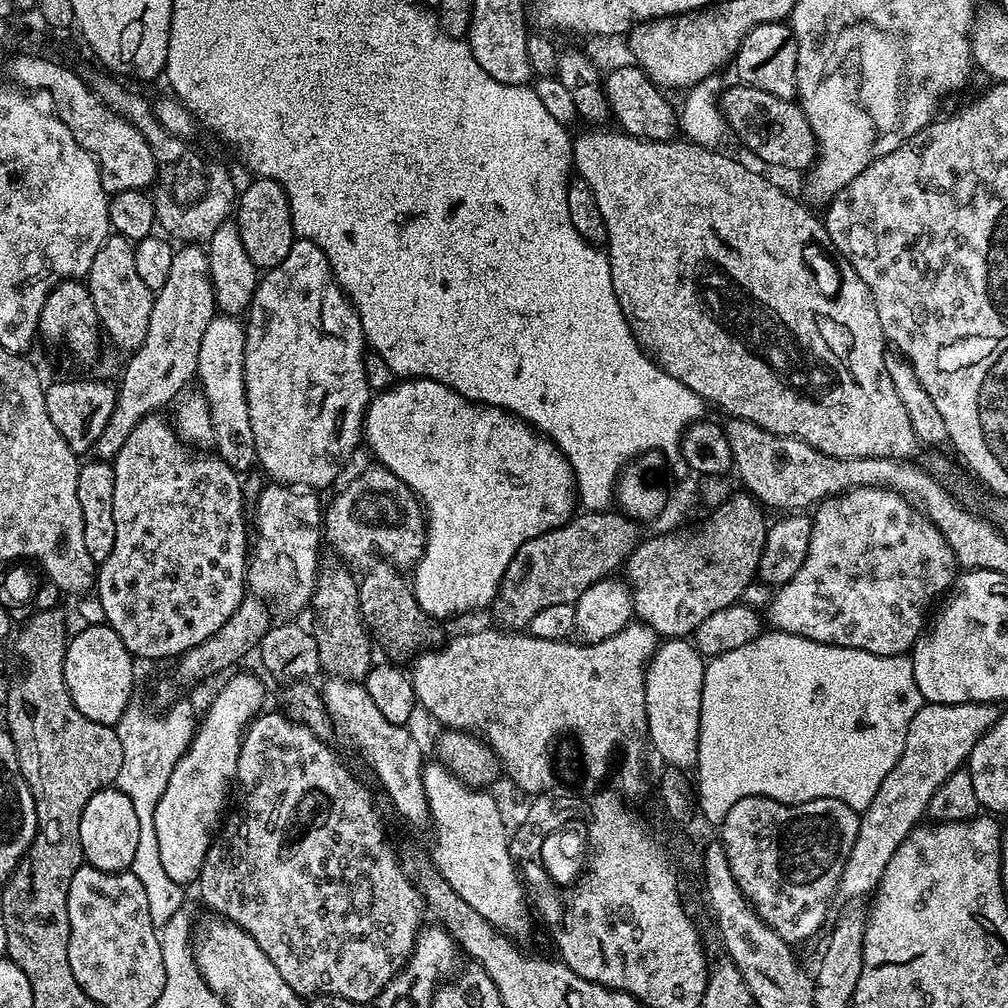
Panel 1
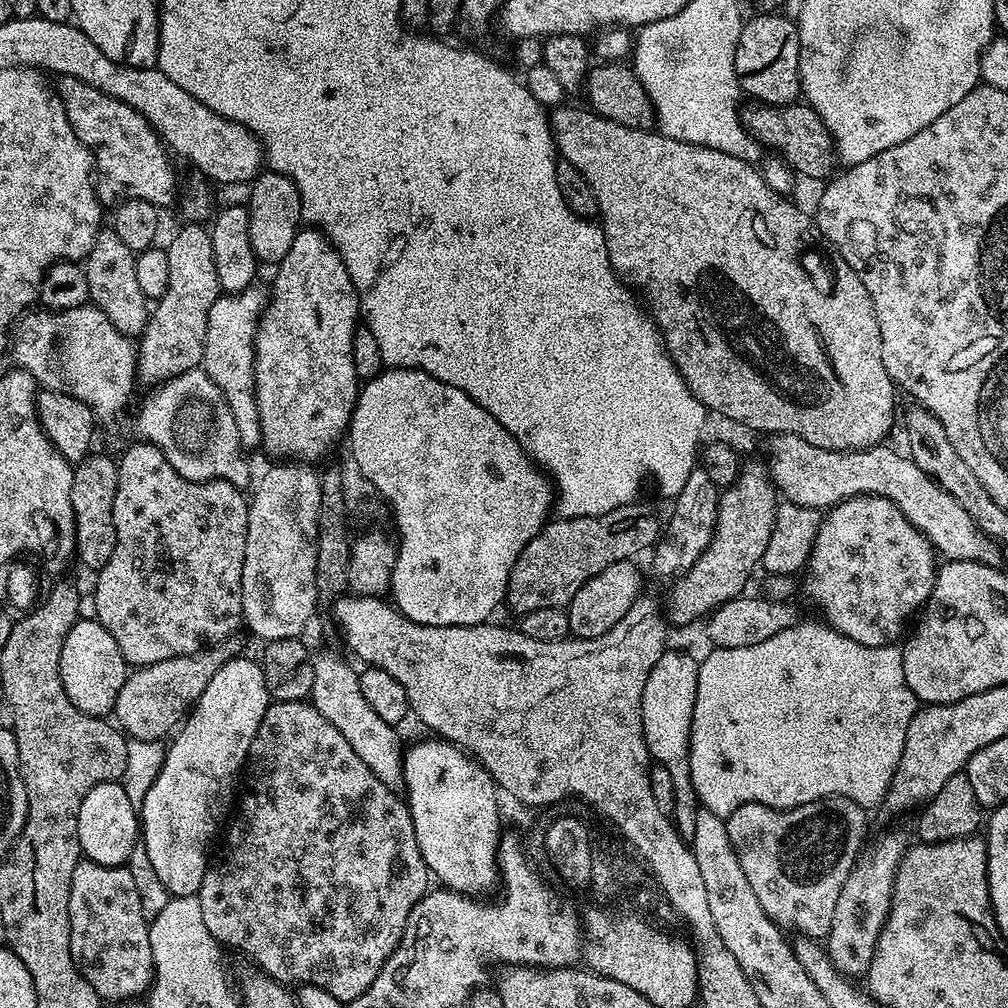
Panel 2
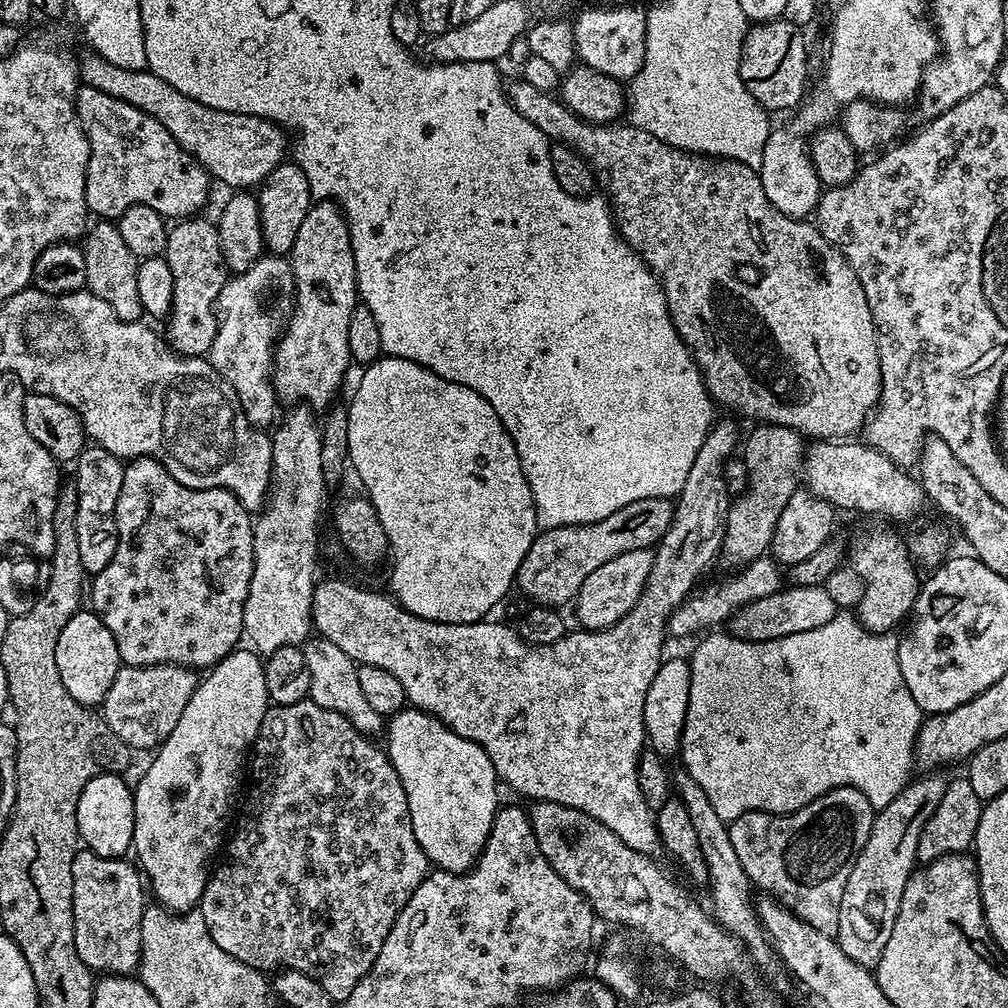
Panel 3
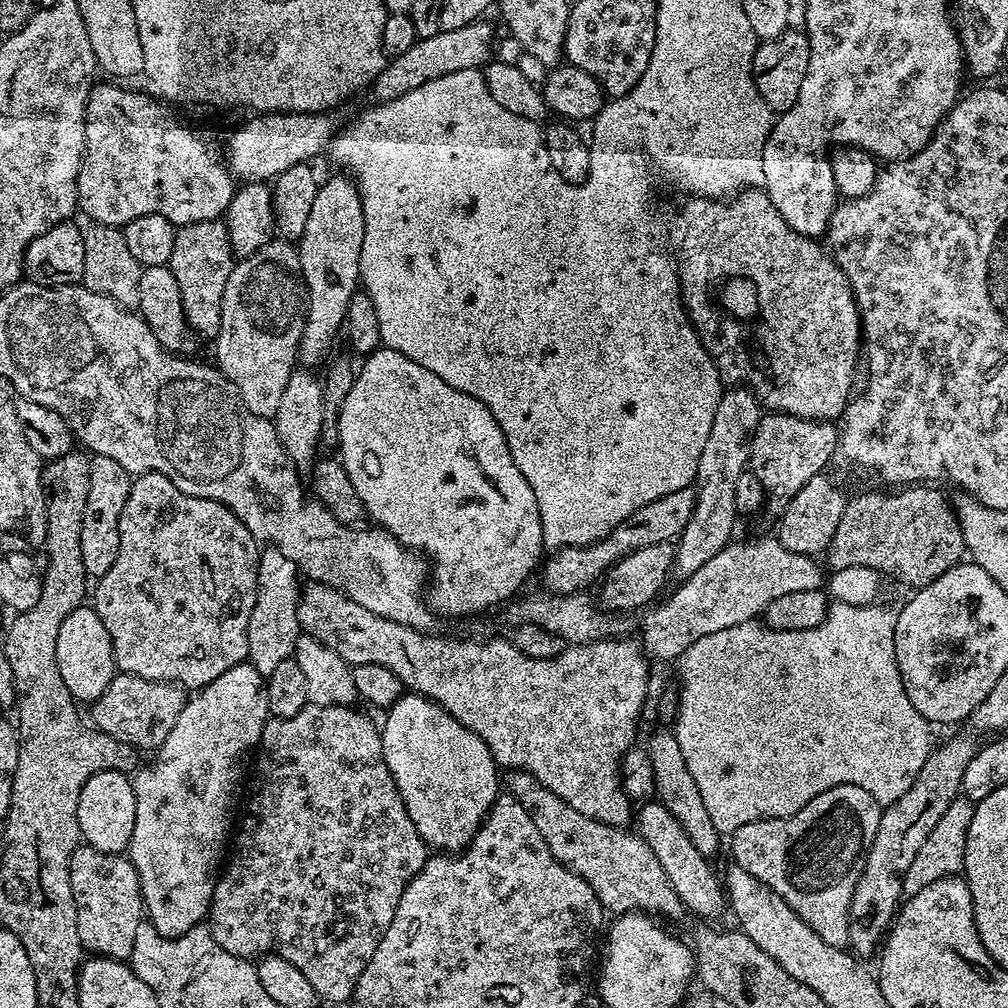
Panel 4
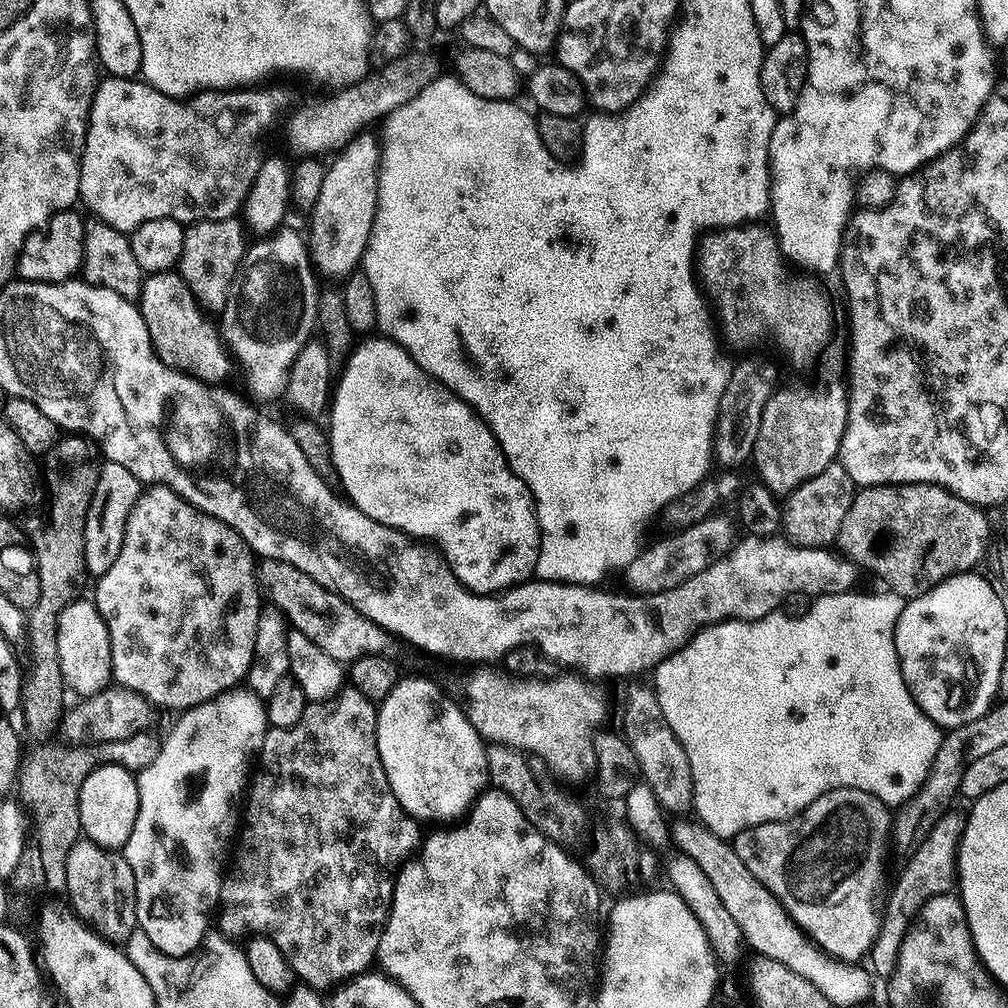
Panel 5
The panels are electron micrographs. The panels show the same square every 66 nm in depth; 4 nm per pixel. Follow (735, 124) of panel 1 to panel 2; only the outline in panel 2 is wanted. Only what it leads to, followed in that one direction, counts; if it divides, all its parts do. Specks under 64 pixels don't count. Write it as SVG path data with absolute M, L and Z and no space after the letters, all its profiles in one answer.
M748 102L743 105L744 128L765 149L773 148L775 155L783 160L793 173L809 176L812 180L824 182L833 175L838 157L836 144L820 115L806 102L793 102L783 106Z

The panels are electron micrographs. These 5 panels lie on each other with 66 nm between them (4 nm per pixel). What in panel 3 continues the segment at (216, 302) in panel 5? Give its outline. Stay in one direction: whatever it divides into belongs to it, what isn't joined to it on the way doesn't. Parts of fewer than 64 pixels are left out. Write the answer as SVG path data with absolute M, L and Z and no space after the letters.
M196 214L191 218L180 218L169 227L168 241L163 257L170 266L170 274L174 274L174 298L172 311L166 317L168 323L167 347L178 356L207 357L208 351L214 346L216 337L216 299L222 294L222 286L230 278L224 266L222 246L218 242L218 230L211 219L203 220L203 215Z

